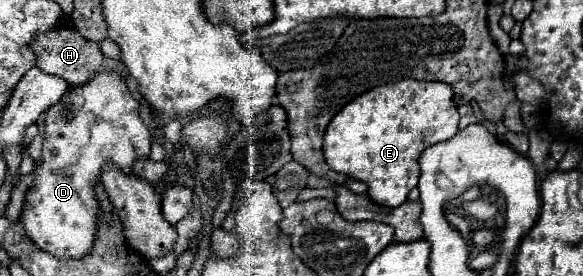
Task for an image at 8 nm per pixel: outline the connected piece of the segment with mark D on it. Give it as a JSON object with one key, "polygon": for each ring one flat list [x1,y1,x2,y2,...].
{"polygon":[[119,71,97,73,83,87,73,87,53,105,45,115,45,141,43,141,43,167,35,169,33,191,27,193,27,201,21,213,21,223,27,235,37,243,37,247,59,255,59,257,83,257,91,251,95,237,95,217,99,201,93,193,93,183,99,179,103,161,115,161,123,165,123,171,131,171,137,157,149,157,151,133,143,119,139,117,139,101,135,101]]}

